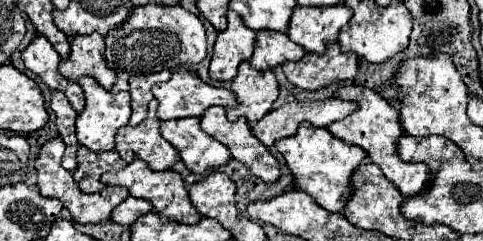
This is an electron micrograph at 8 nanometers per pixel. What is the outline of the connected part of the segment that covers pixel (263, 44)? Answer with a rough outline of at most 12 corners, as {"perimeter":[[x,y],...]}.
{"perimeter":[[283,32],[257,34],[251,64],[271,70],[305,54]]}

